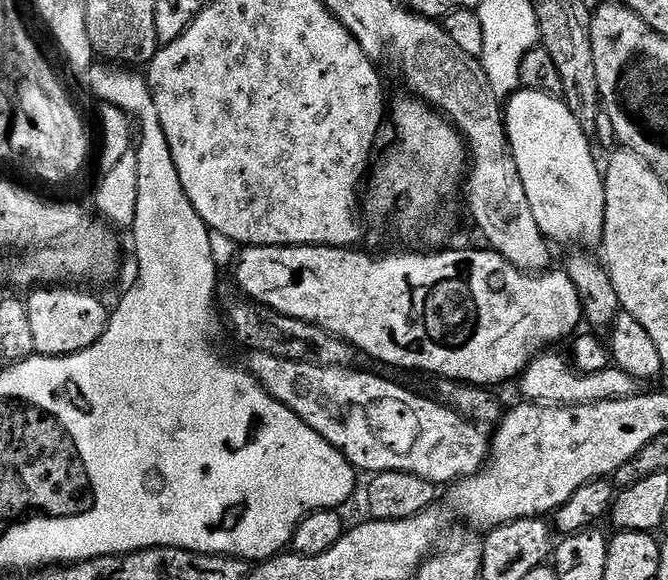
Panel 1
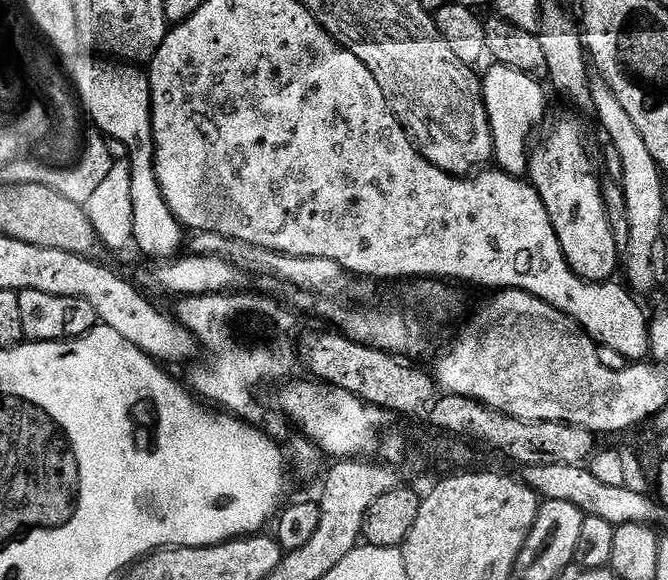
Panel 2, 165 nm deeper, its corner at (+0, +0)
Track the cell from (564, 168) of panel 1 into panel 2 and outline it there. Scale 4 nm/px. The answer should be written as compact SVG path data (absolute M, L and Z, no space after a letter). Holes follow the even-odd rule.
M493 63L492 69L488 73L483 73L482 83L484 85L484 101L486 110L490 118L490 130L492 131L492 150L494 160L499 171L511 176L523 177L528 172L528 162L530 159L530 143L528 139L532 136L532 131L540 124L540 119L544 116L544 88L545 85L539 80L530 78L518 70L510 70L510 66L502 66Z

